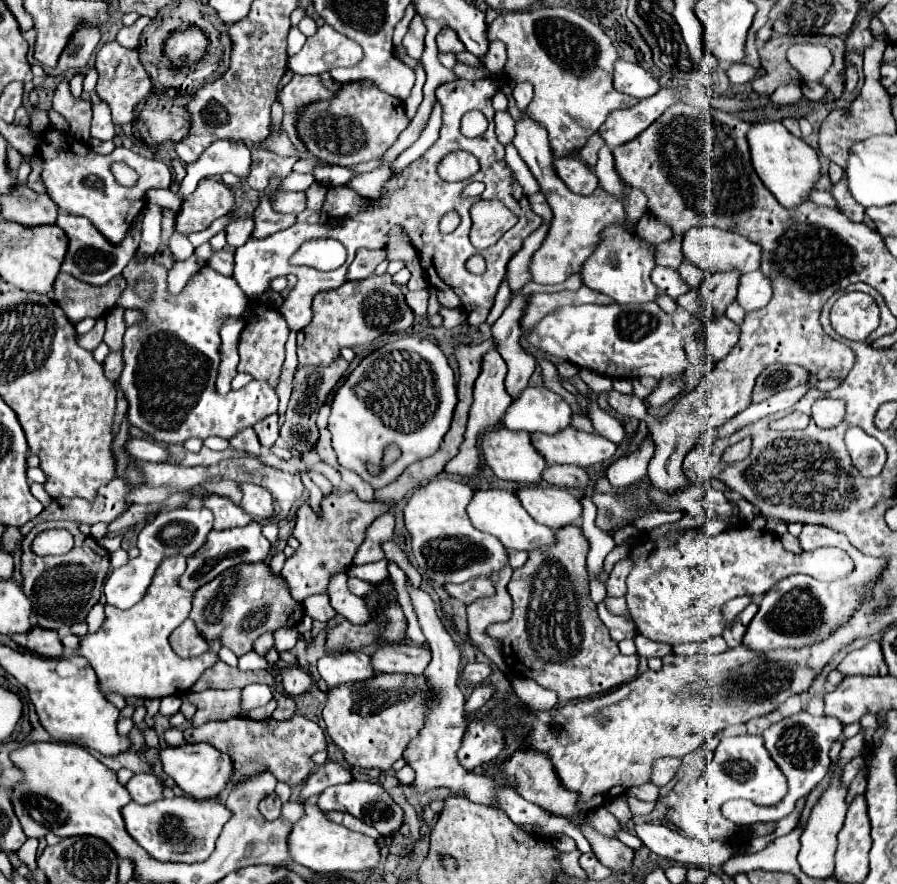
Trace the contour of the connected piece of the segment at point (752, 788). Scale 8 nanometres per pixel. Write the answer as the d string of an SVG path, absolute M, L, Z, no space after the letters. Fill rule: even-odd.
M733 736L733 738L721 738L717 744L713 758L707 762L705 770L699 774L699 778L691 784L691 806L697 810L699 820L707 828L709 836L715 840L729 842L739 832L745 832L749 826L737 826L731 824L727 818L721 816L721 806L727 800L733 798L747 798L755 804L777 804L787 794L787 780L771 760L769 752L763 746L761 736Z

